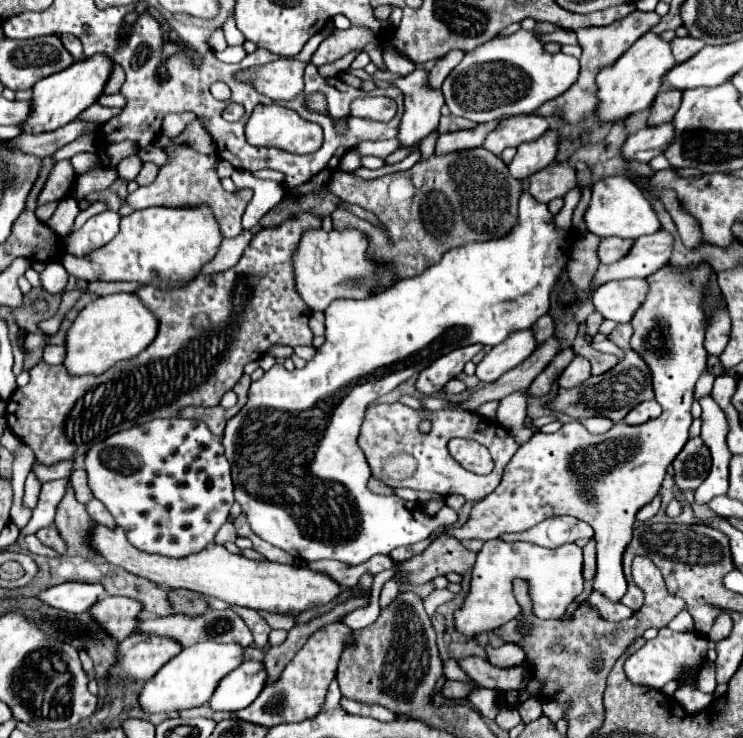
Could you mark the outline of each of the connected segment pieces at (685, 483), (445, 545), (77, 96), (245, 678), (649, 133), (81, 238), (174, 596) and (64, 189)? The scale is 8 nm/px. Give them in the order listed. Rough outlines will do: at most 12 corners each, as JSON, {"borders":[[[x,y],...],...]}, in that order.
{"borders":[[[691,437],[675,457],[675,485],[697,489],[711,469],[701,437]],[[441,533],[425,553],[399,563],[395,577],[423,585],[473,567],[455,537]],[[97,53],[33,87],[25,133],[75,121],[103,95],[113,65]],[[261,661],[231,671],[211,697],[211,709],[251,705],[267,683]],[[647,125],[625,141],[629,161],[649,163],[663,153],[675,127]],[[105,211],[65,237],[65,251],[87,255],[119,233],[119,213]],[[171,591],[177,613],[201,615],[209,611],[197,593]],[[71,161],[55,163],[39,205],[65,199],[75,185]]]}

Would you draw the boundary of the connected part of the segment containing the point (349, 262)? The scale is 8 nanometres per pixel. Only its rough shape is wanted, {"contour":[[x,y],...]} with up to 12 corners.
{"contour":[[307,229],[295,291],[311,311],[401,279],[359,229]]}

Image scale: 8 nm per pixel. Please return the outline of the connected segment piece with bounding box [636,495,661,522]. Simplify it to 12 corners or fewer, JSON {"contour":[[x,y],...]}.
{"contour":[[661,497],[638,511],[636,519],[647,522],[658,512]]}

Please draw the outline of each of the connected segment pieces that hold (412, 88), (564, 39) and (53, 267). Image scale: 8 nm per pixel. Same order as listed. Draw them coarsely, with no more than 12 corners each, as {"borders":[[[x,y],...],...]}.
{"borders":[[[427,71],[395,81],[351,73],[377,87],[399,87],[405,111],[399,145],[409,149],[437,129],[443,93],[427,87]],[[558,29],[549,34],[536,33],[544,44],[558,42],[578,45],[575,33]],[[59,261],[41,271],[43,289],[61,295],[69,273]]]}

